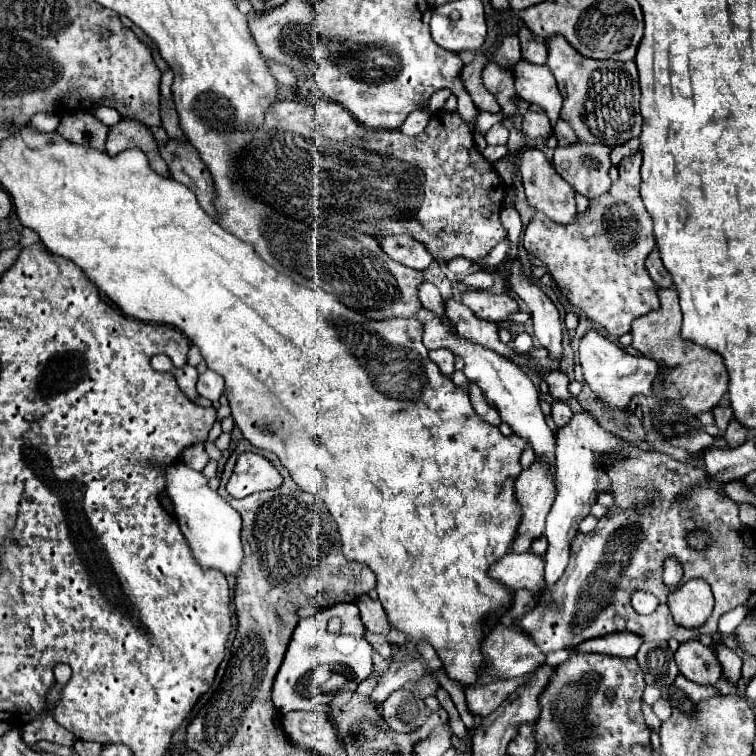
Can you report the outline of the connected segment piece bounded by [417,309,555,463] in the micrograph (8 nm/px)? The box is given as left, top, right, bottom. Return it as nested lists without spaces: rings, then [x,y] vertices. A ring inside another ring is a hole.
[[[421,309],[417,313],[417,319],[425,325],[423,345],[427,349],[447,347],[453,353],[461,355],[463,361],[465,361],[463,371],[465,371],[467,379],[475,381],[481,387],[481,390],[486,395],[487,401],[499,411],[501,421],[509,423],[517,435],[529,439],[537,457],[553,463],[555,461],[555,433],[547,427],[545,416],[539,404],[539,391],[535,384],[530,381],[531,379],[527,373],[523,369],[519,369],[517,365],[513,365],[509,359],[505,359],[505,357],[501,357],[501,355],[497,355],[497,353],[493,353],[489,349],[483,349],[479,345],[473,345],[473,343],[469,343],[469,341],[465,341],[461,337],[451,335],[449,329],[441,323],[441,319],[437,315],[433,315],[431,311],[427,311],[427,309]],[[511,369],[513,369],[513,373],[511,373]],[[517,425],[521,425],[521,427],[517,427]]]

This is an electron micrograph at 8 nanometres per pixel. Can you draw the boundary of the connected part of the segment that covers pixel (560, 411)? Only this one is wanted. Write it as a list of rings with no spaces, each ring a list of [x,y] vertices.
[[[559,401],[553,403],[553,421],[557,423],[557,427],[567,425],[571,421],[571,417],[573,417],[573,413],[567,403],[559,403]]]

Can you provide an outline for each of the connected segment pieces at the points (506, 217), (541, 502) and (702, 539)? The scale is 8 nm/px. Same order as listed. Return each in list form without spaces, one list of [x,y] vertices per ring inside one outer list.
[[[505,205],[501,209],[501,221],[503,221],[505,229],[507,229],[509,239],[511,239],[511,249],[509,249],[509,255],[507,257],[517,255],[519,253],[519,237],[521,237],[521,231],[523,231],[523,223],[519,219],[517,209],[513,205]]]
[[[535,459],[529,469],[521,471],[515,489],[523,509],[523,521],[513,539],[511,551],[527,553],[531,551],[531,543],[543,535],[545,517],[553,505],[553,497],[557,497],[553,469],[545,469],[545,465]]]
[[[701,527],[691,529],[685,539],[687,539],[687,547],[693,549],[693,551],[705,551],[705,549],[711,549],[713,547],[711,533],[707,529],[701,529]]]

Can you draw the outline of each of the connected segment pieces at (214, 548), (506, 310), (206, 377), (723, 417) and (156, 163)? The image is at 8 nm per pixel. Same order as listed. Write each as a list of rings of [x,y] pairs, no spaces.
[[[177,463],[165,469],[167,491],[171,493],[171,501],[175,507],[177,523],[181,533],[185,535],[195,561],[201,567],[211,567],[221,571],[223,575],[237,575],[243,563],[243,547],[241,547],[241,515],[227,505],[223,497],[209,489],[207,477],[183,463]]]
[[[465,291],[463,293],[463,303],[481,319],[493,321],[493,323],[503,323],[507,321],[513,313],[519,311],[519,305],[513,297],[507,293],[503,295],[493,295],[489,291]]]
[[[207,369],[205,373],[199,375],[199,381],[197,381],[197,391],[201,397],[207,397],[211,399],[213,403],[219,401],[219,397],[223,395],[223,377],[211,369]]]
[[[717,405],[715,409],[713,409],[713,415],[715,415],[715,425],[721,429],[721,431],[725,431],[727,429],[727,423],[733,419],[733,413],[731,413],[733,409],[729,407],[729,405]]]
[[[121,119],[115,127],[111,127],[109,137],[107,137],[107,145],[105,145],[105,149],[111,157],[119,155],[121,151],[125,151],[129,147],[139,147],[149,157],[153,171],[163,177],[169,177],[169,167],[167,167],[165,159],[161,157],[153,135],[137,119]]]

